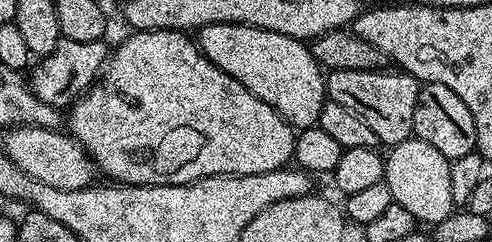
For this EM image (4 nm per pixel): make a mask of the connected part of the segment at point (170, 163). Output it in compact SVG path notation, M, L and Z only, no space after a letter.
M157 30L156 32L137 32L132 31L131 37L128 40L123 40L119 44L119 49L110 53L109 59L104 67L101 79L92 84L88 92L84 92L74 104L70 105L69 113L71 112L71 128L69 127L70 135L75 137L75 141L87 151L88 156L95 161L96 169L100 173L103 172L107 176L112 176L112 181L118 182L123 186L133 184L191 184L194 180L200 180L206 176L220 176L221 174L229 174L230 176L244 176L245 174L265 174L269 170L277 170L278 168L288 167L292 163L295 154L295 137L296 129L292 128L286 120L283 120L278 114L271 109L268 104L261 102L261 98L257 98L253 94L249 94L245 90L245 86L241 86L241 82L237 82L237 78L233 78L229 74L225 74L225 70L221 70L217 66L213 66L213 62L209 62L209 58L205 58L205 54L200 50L198 43L186 32L166 32L165 30Z

